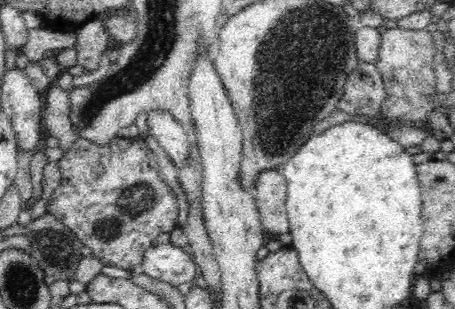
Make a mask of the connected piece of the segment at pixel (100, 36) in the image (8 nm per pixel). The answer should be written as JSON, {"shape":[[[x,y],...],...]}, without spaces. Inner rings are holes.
{"shape":[[[97,18],[81,25],[75,32],[76,64],[88,73],[97,71],[99,59],[108,48],[108,36],[104,21]]]}

